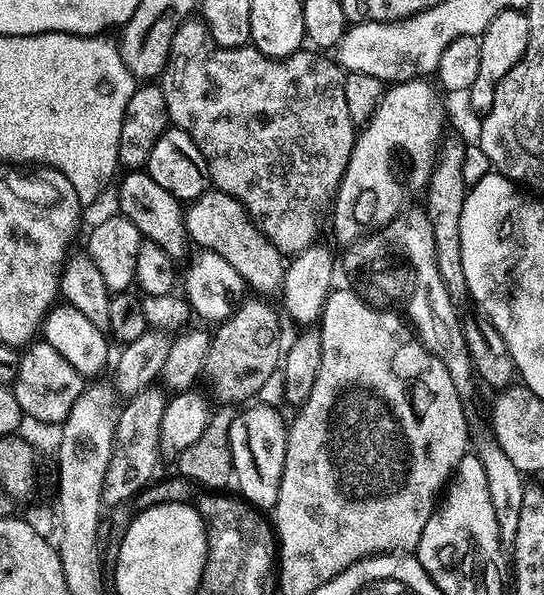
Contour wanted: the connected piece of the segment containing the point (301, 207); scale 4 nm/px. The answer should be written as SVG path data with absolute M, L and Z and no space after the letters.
M188 18L177 30L173 38L171 53L167 59L167 67L163 69L161 87L165 94L165 106L167 107L167 119L174 127L185 130L189 138L201 150L205 158L205 166L209 166L211 183L218 191L237 198L237 202L243 204L243 208L251 215L252 220L258 225L265 235L279 247L286 257L294 258L306 248L314 245L317 238L315 234L319 230L319 211L323 203L335 194L339 183L343 180L345 170L349 166L349 158L353 154L357 125L349 118L349 105L345 102L345 82L347 77L344 69L340 68L334 59L326 60L326 55L318 51L300 50L286 56L284 60L274 60L272 56L266 56L257 51L253 46L241 48L220 48L213 42L213 38L207 30L207 25L199 18Z

